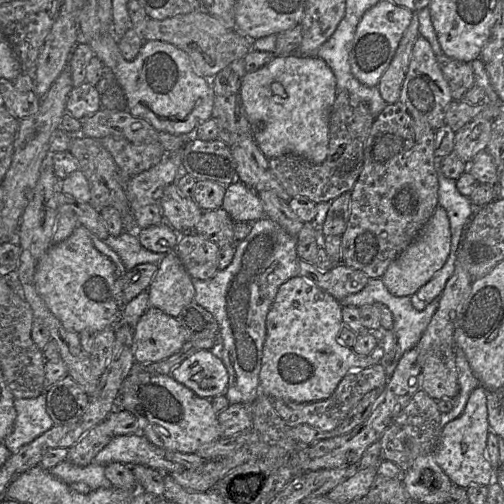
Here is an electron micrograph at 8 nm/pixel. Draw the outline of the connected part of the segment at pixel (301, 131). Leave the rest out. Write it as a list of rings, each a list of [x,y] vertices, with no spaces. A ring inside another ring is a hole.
[[[300,54],[274,56],[258,70],[246,72],[240,94],[244,112],[254,126],[254,139],[268,159],[292,154],[313,164],[325,161],[337,86],[333,71],[323,59]]]

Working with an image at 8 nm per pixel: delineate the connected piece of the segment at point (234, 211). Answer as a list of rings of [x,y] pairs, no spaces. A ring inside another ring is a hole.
[[[239,180],[226,187],[222,208],[233,221],[253,223],[265,216],[258,193]]]

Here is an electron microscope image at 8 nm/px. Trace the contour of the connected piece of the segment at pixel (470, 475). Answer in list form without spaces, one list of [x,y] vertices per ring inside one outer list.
[[[479,385],[472,391],[463,413],[441,430],[434,451],[436,463],[454,485],[466,489],[472,485],[489,486],[495,480],[495,470],[486,455],[489,432],[487,391]]]

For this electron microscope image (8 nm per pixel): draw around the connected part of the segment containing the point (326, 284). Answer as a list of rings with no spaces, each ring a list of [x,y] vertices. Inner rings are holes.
[[[300,258],[298,265],[299,276],[311,280],[337,301],[361,291],[369,281],[364,272],[341,263],[327,272],[319,271],[311,263]]]

